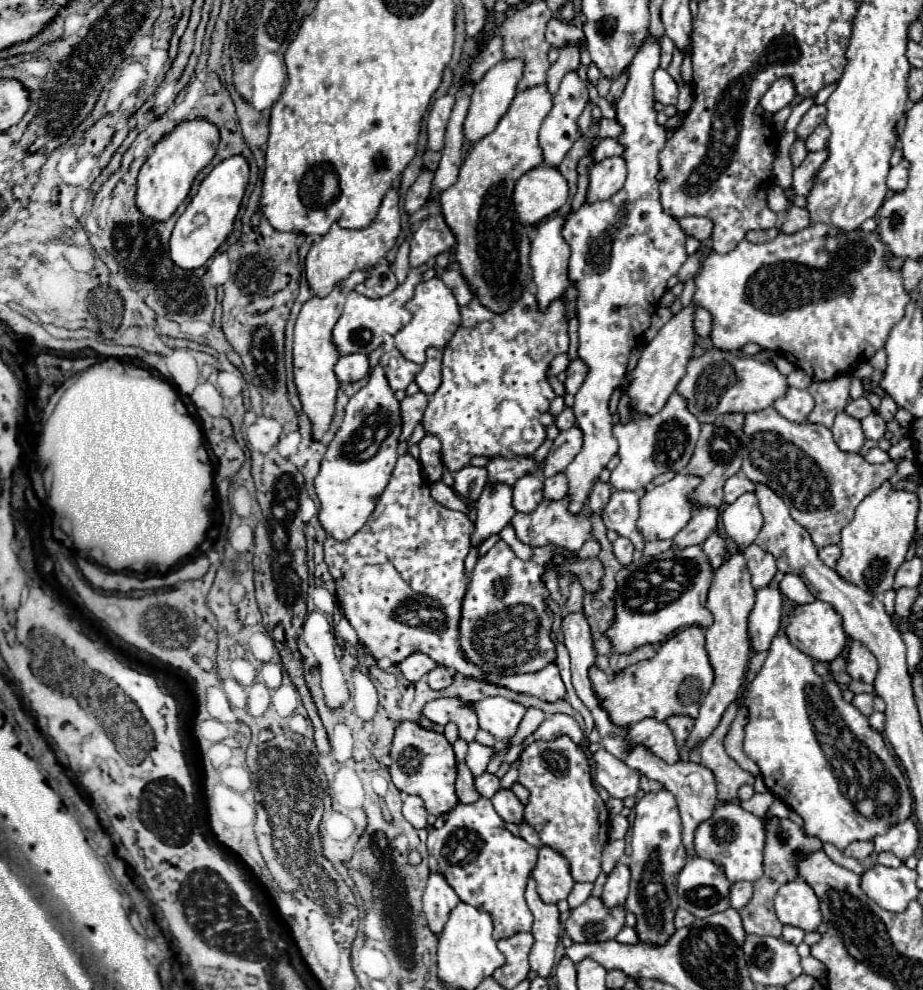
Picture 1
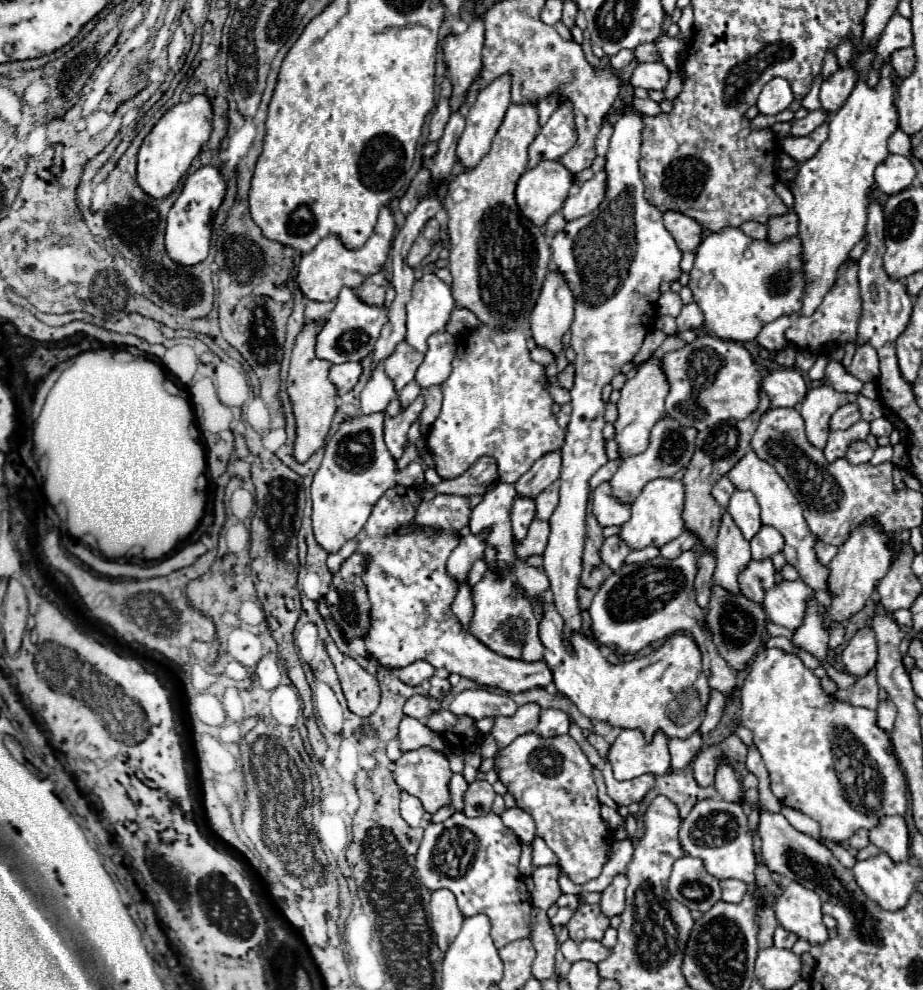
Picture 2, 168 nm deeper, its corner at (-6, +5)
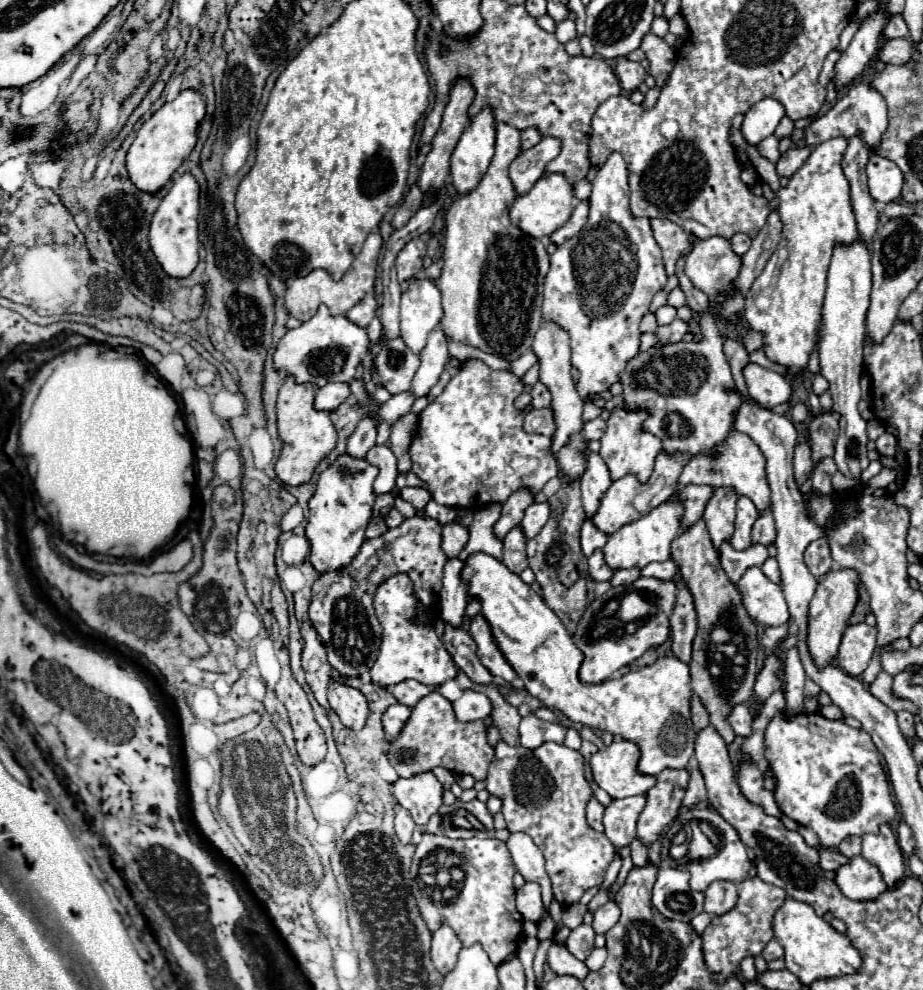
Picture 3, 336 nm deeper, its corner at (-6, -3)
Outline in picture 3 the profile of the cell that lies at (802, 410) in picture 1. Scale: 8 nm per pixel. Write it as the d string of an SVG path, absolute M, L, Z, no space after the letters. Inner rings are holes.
M748 364L744 368L744 376L746 376L746 386L750 396L764 408L774 408L778 404L788 404L792 398L792 384L768 370L768 368L760 368L758 364Z

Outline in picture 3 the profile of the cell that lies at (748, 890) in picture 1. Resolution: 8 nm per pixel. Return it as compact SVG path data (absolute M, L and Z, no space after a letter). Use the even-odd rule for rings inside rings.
M714 882L708 886L706 894L706 902L704 902L704 912L710 914L726 914L730 908L734 908L734 904L738 904L738 886L734 882Z

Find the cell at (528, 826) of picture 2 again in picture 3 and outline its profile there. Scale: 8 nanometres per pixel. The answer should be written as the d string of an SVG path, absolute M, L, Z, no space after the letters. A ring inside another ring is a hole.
M512 832L506 842L516 870L524 876L526 882L538 882L542 886L542 900L548 906L552 900L552 886L550 878L544 868L544 856L540 848L526 836L526 832Z

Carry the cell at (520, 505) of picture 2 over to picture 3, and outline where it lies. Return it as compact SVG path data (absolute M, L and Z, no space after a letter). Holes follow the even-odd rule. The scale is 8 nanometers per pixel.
M512 528L506 538L504 538L504 560L502 564L520 574L526 566L528 566L528 560L526 560L526 536L522 536L522 528Z

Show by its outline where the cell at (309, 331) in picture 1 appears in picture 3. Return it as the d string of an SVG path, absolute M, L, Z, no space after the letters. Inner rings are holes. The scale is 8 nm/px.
M286 376L278 392L278 434L284 446L276 462L276 474L286 486L298 486L308 482L314 474L316 464L336 446L336 428L330 420L330 412L316 410L314 396L316 396L316 386L298 384L294 376Z

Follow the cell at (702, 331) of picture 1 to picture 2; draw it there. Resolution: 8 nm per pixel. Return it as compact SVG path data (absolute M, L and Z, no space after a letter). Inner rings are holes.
M694 302L682 306L682 312L676 316L676 324L678 324L678 330L696 330L696 328L700 328L704 324L702 310Z

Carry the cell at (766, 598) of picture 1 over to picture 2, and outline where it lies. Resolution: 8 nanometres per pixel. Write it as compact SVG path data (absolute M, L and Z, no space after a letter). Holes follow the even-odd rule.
M770 558L750 560L738 574L738 584L744 596L762 604L762 584L776 584L776 568Z

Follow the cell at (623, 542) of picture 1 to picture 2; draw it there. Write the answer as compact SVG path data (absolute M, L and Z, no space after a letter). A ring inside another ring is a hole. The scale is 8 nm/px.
M610 536L604 540L602 548L600 548L600 558L602 562L612 568L614 572L624 564L624 558L628 556L630 548L626 548L626 544L622 544L622 540L618 540L618 536Z

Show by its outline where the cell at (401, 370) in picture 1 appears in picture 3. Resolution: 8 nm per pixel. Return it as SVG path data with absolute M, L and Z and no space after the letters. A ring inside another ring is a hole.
M402 338L390 340L376 358L378 376L390 394L408 392L412 388L412 378L418 364L420 358L406 346Z

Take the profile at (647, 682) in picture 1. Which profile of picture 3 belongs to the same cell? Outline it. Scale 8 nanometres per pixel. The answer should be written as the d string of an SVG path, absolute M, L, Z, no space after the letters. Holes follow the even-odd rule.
M478 552L464 562L462 578L470 582L468 594L478 596L482 600L482 614L488 620L494 640L498 642L502 654L518 672L518 676L524 680L526 690L530 690L532 696L542 700L546 708L562 710L562 714L568 716L572 722L580 722L596 730L608 730L616 736L636 742L640 746L638 770L642 774L656 776L664 768L686 768L690 756L694 754L694 740L696 740L696 730L690 720L692 716L690 700L694 692L690 688L690 666L686 662L678 660L676 656L662 656L652 666L628 672L622 678L610 678L598 684L582 684L578 680L578 668L582 666L584 660L582 650L574 644L562 620L558 620L558 616L544 604L542 596L538 596L526 582L522 582L518 574L510 572L494 556Z

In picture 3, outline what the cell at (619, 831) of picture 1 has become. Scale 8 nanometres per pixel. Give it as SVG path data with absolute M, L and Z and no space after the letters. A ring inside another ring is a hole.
M592 798L592 800L588 802L586 816L588 816L588 824L590 824L594 830L602 832L602 816L604 816L604 806L602 806L596 798Z

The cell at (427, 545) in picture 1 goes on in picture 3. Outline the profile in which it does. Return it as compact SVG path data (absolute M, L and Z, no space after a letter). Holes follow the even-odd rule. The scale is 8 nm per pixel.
M394 574L388 576L374 594L374 610L376 618L382 624L382 646L380 656L372 666L372 682L380 686L394 686L402 680L414 678L422 684L440 686L446 680L452 680L460 674L460 668L454 664L450 652L446 652L442 640L436 634L438 616L434 610L422 600L414 596L414 584L410 584L410 578L406 574ZM420 614L426 614L426 620L418 620Z

